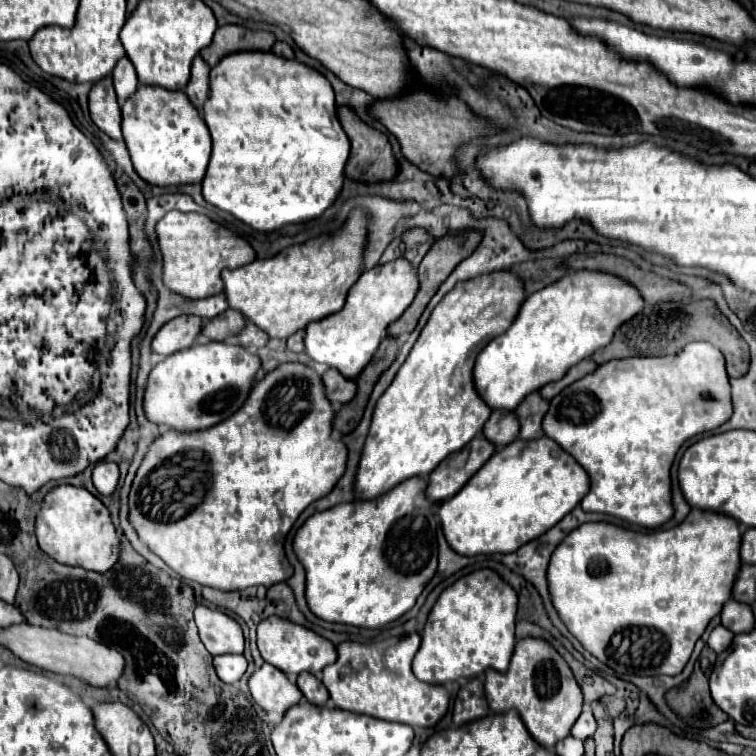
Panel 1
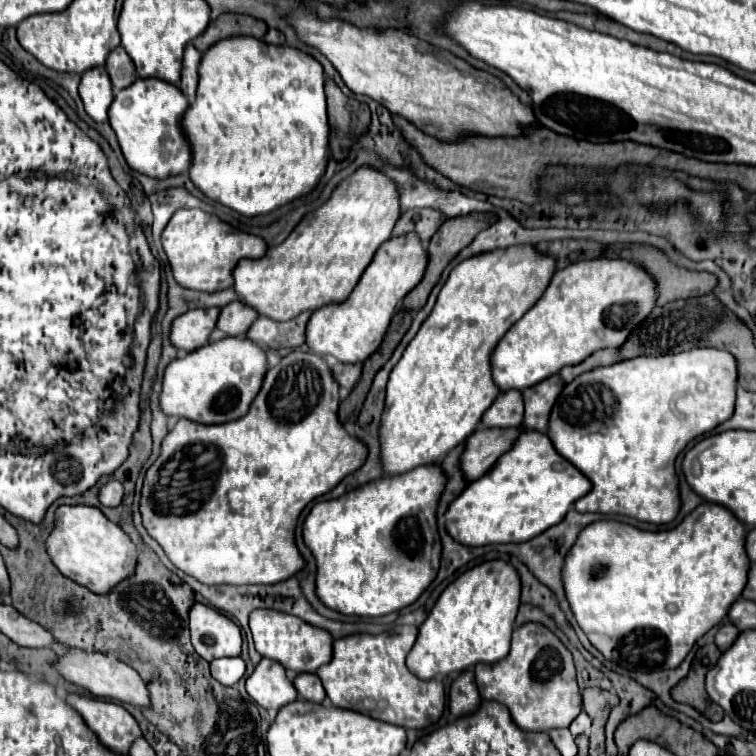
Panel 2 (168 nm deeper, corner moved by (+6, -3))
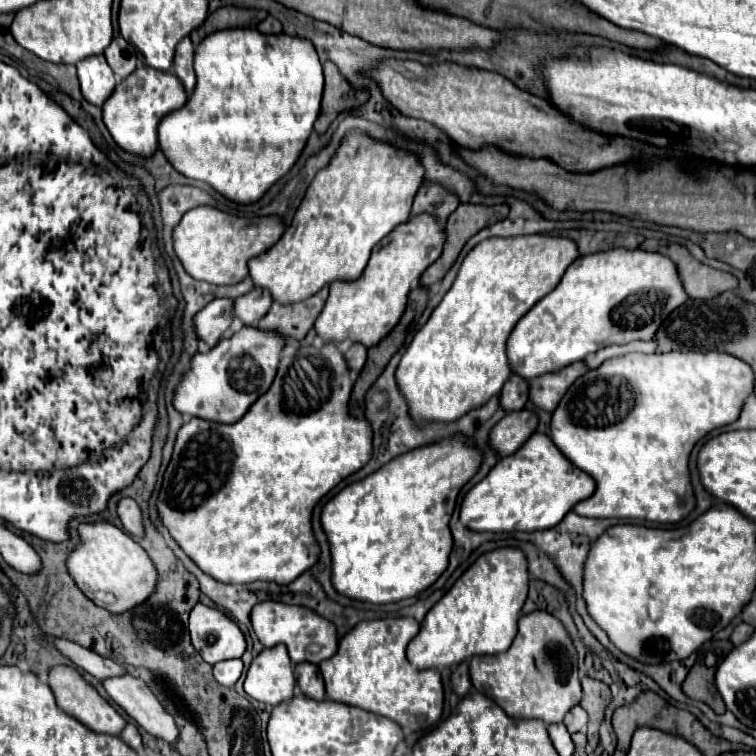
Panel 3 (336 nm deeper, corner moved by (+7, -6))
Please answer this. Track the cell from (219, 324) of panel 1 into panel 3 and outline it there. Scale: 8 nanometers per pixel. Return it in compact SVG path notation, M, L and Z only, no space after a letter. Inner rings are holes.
M253 289L247 295L243 295L241 299L237 299L233 303L233 315L247 327L255 327L259 323L261 317L265 317L265 313L269 311L273 299L269 295L269 291L261 291L261 289ZM265 299L267 299L267 309L265 309Z

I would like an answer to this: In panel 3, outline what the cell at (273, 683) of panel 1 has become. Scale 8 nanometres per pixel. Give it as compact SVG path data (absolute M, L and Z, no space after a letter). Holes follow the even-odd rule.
M273 647L273 651L261 651L245 677L245 693L261 703L279 705L293 699L295 675L285 647Z

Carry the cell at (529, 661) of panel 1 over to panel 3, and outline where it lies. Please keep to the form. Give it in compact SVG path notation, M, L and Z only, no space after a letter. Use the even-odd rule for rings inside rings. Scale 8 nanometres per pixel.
M533 611L519 619L519 631L513 639L513 645L501 655L483 655L473 657L469 663L473 687L493 699L509 717L513 719L541 719L545 725L563 723L567 711L571 711L581 701L581 683L577 675L577 653L575 647L561 625L553 615L545 611Z

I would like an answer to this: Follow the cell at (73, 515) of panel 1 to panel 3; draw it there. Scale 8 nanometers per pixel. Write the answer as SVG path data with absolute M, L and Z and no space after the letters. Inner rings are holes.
M79 523L79 547L75 547L65 565L77 587L85 597L89 597L95 605L111 611L121 613L137 603L143 603L155 587L157 571L145 553L145 549L135 543L125 531L111 523Z

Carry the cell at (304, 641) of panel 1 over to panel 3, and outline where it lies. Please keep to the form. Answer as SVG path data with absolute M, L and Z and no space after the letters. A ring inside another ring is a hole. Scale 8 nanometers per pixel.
M265 601L265 603L259 603L257 607L253 607L251 625L253 625L257 639L261 641L261 645L265 649L271 649L271 647L283 643L289 651L293 665L299 665L305 661L319 665L321 661L329 659L337 651L335 625L305 607L285 605L285 603L277 603L277 601Z

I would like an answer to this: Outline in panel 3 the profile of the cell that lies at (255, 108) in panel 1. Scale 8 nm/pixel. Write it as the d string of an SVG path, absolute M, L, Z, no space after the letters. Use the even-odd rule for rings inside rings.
M223 29L195 49L195 93L185 107L165 115L159 127L159 147L185 177L209 183L223 197L247 205L259 201L275 181L299 161L313 123L319 117L323 67L311 43L287 35L261 35L257 29Z

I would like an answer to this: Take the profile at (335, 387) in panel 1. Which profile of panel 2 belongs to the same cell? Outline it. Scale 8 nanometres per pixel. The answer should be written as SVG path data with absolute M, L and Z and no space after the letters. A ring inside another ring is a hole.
M336 364L332 368L334 372L334 378L338 380L338 384L346 390L352 390L354 384L358 382L360 378L360 372L362 372L362 364Z

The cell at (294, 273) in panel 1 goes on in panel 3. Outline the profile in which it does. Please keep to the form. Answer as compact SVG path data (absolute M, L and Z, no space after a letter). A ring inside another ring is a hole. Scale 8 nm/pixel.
M351 131L349 135L345 135L329 167L321 169L315 175L301 207L293 217L291 227L269 251L249 261L249 275L253 279L253 287L267 289L273 301L281 305L293 305L313 297L323 287L335 281L359 279L363 269L367 267L371 249L397 225L407 223L413 197L419 191L421 183L423 183L423 167L413 153L399 151L387 143L365 137L361 131Z

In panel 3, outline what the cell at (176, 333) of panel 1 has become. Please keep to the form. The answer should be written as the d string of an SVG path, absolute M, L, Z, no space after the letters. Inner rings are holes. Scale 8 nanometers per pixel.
M215 299L213 303L203 307L193 317L197 339L207 343L209 347L217 345L221 335L229 329L231 321L233 321L233 301L229 301L229 299Z

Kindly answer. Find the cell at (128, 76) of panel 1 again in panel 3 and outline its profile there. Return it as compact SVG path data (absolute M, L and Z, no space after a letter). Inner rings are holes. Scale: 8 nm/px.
M115 37L113 43L105 49L105 59L117 81L123 81L137 67L137 49L133 49L133 45L129 45L123 37Z

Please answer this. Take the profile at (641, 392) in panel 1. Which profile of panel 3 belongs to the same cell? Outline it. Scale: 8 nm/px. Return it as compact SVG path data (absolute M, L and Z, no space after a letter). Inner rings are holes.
M719 351L663 355L629 353L605 361L595 371L587 371L567 389L551 417L551 439L557 449L597 483L595 493L577 503L573 511L581 517L645 519L653 523L681 521L695 507L695 495L689 481L689 453L693 445L713 429L733 423L751 393L751 367L741 359Z

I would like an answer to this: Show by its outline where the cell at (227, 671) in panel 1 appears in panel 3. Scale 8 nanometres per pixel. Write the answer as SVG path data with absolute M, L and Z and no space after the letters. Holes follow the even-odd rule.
M229 659L229 661L221 661L217 665L213 665L213 677L217 679L217 683L225 685L225 687L233 687L237 683L237 679L243 673L243 661L241 659Z

